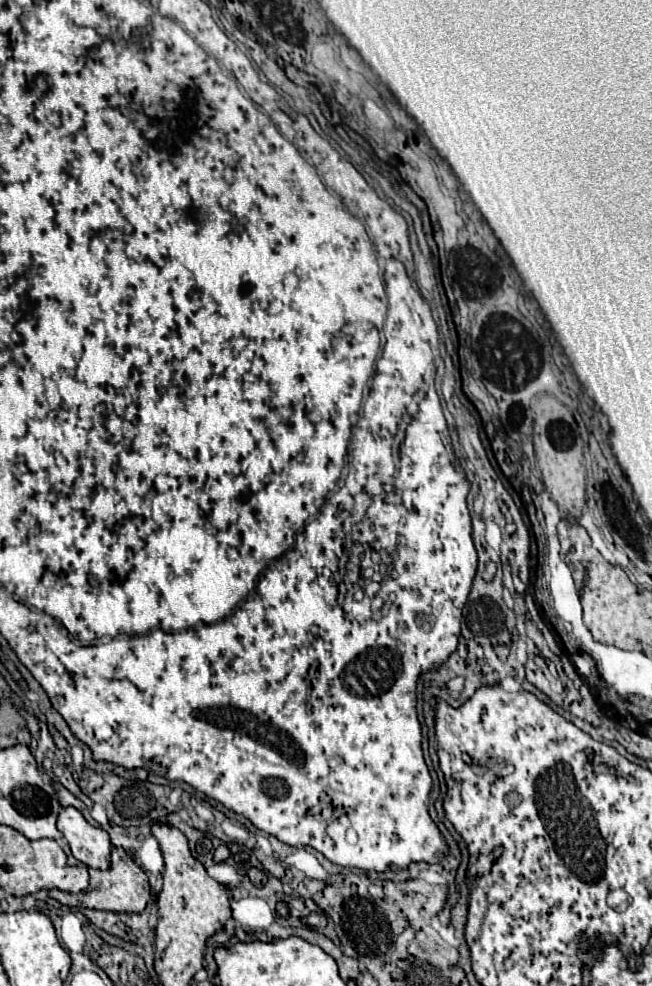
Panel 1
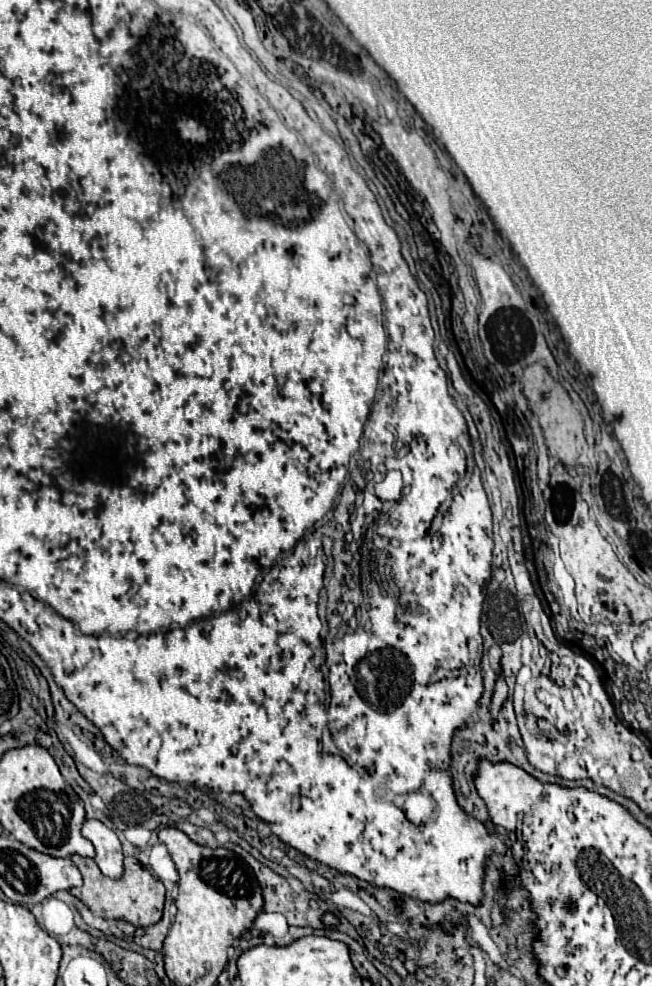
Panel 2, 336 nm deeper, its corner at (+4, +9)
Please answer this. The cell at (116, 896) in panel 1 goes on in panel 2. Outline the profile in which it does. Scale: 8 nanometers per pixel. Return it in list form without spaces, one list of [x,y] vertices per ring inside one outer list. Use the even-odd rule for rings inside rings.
[[[73,854],[73,864],[81,870],[85,884],[81,888],[73,888],[71,894],[77,896],[95,916],[103,918],[121,918],[135,926],[151,926],[161,920],[163,914],[163,902],[165,902],[165,888],[163,884],[151,876],[137,858],[125,858],[125,872],[117,880],[109,880],[107,876],[101,876],[101,870],[91,858],[83,858]]]

